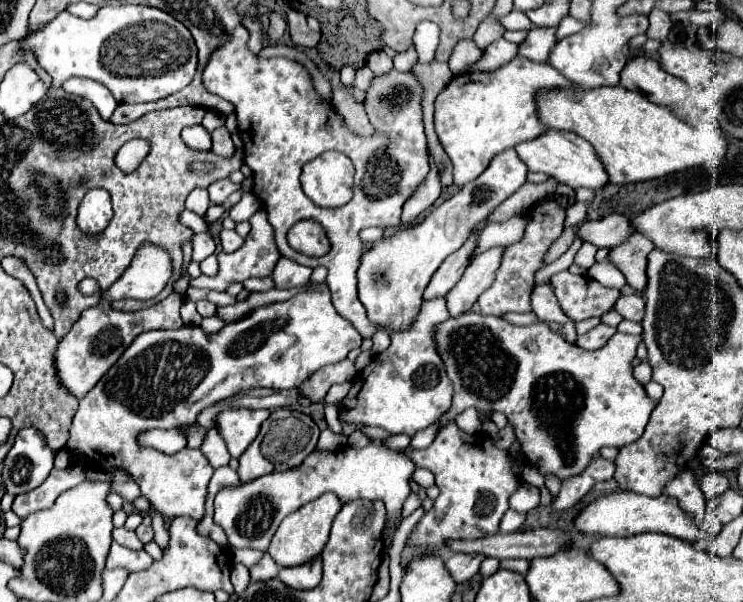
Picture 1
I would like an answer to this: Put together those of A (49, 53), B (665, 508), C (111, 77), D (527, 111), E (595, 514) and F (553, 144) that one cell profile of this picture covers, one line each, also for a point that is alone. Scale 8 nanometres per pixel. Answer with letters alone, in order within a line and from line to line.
A C
B E
D
F

